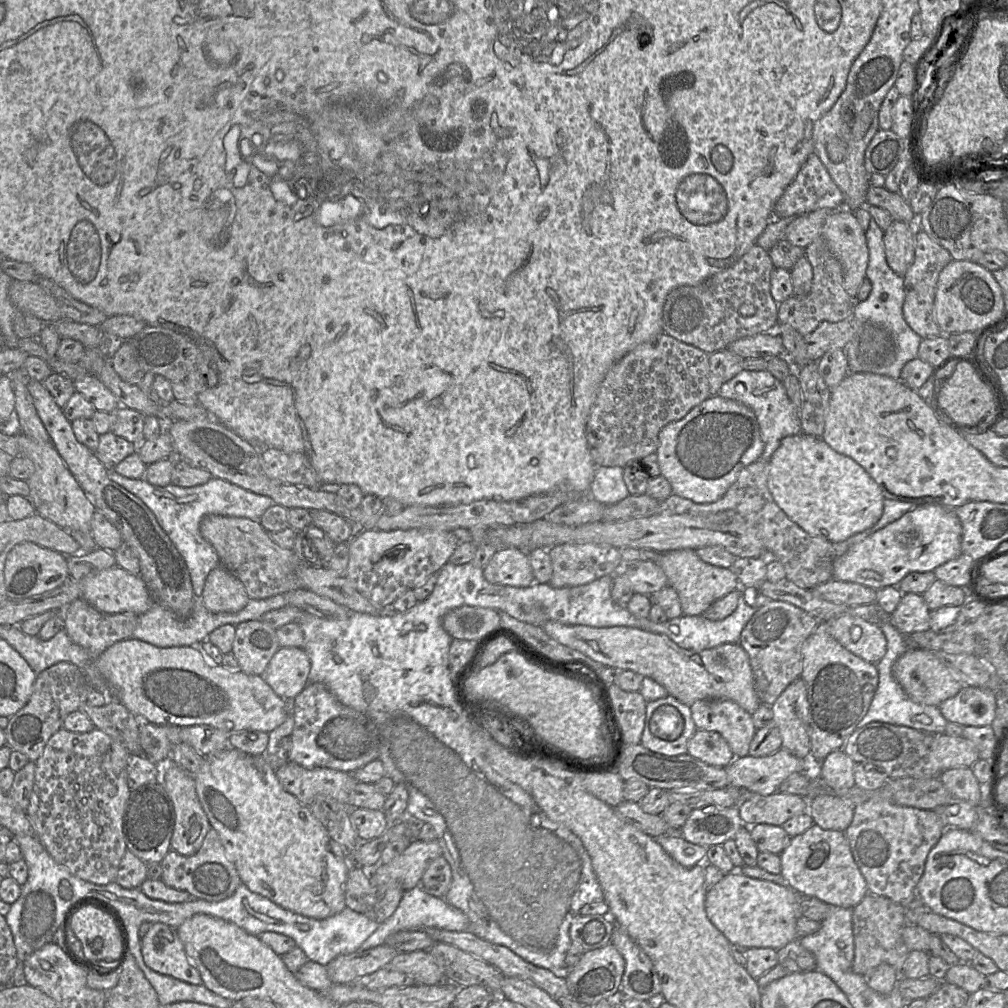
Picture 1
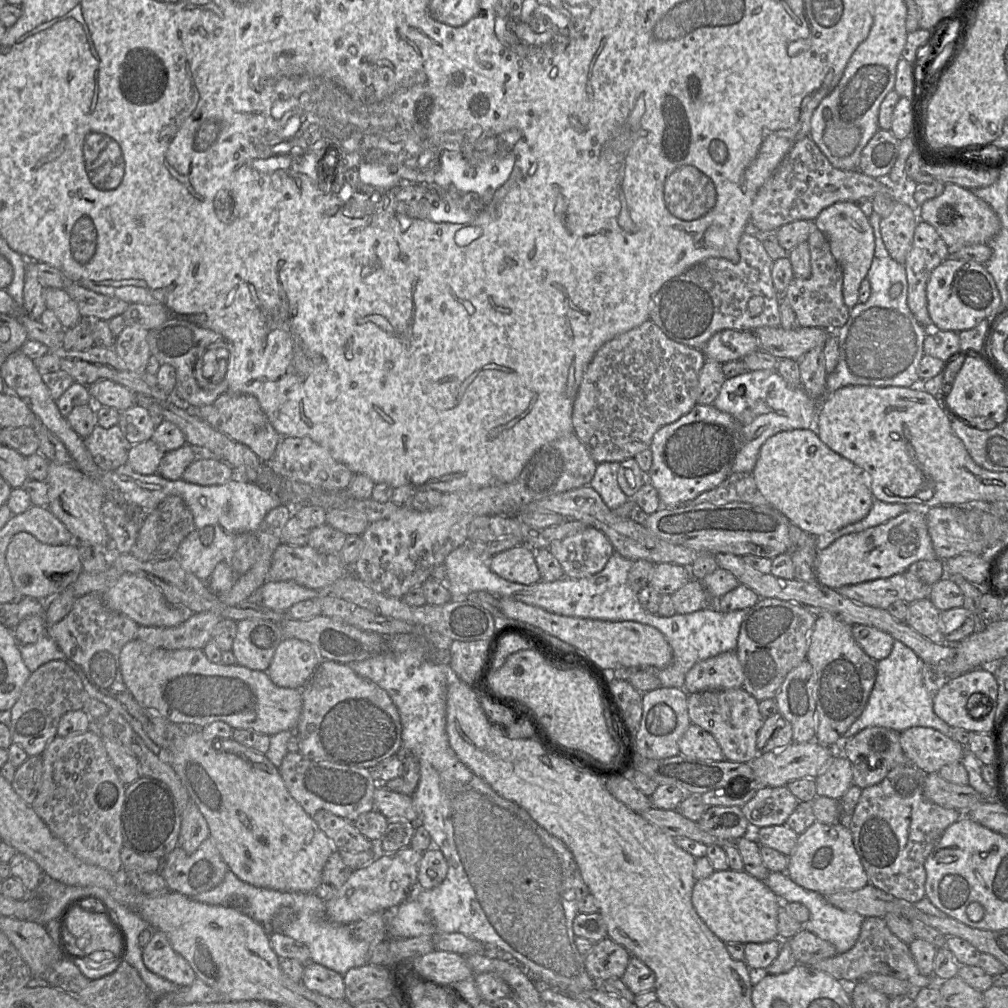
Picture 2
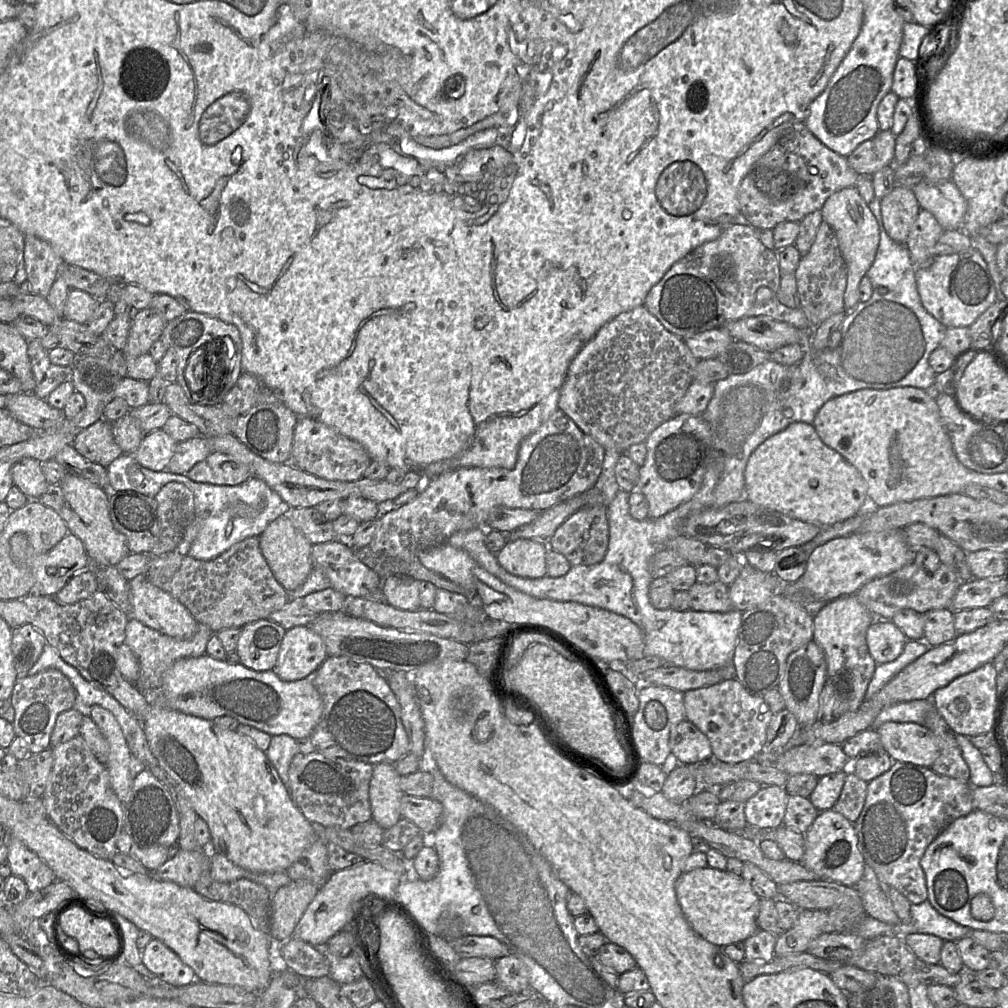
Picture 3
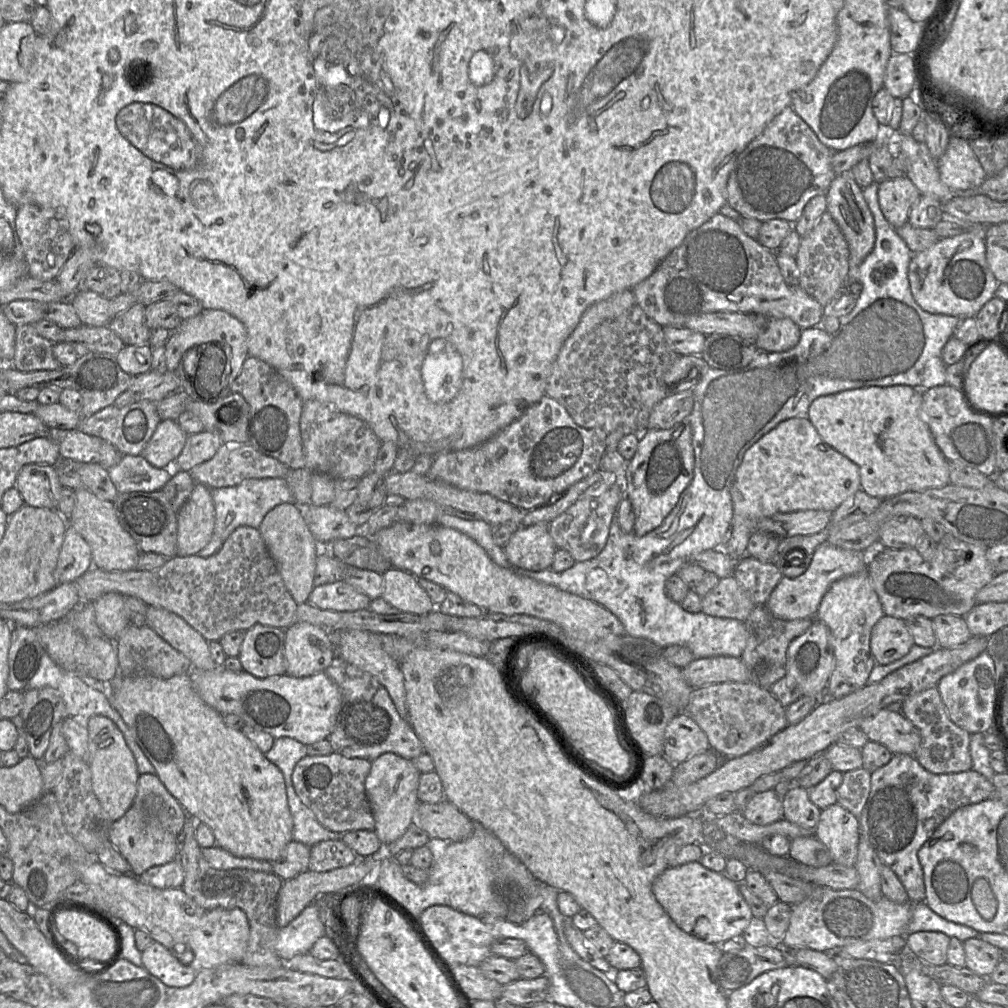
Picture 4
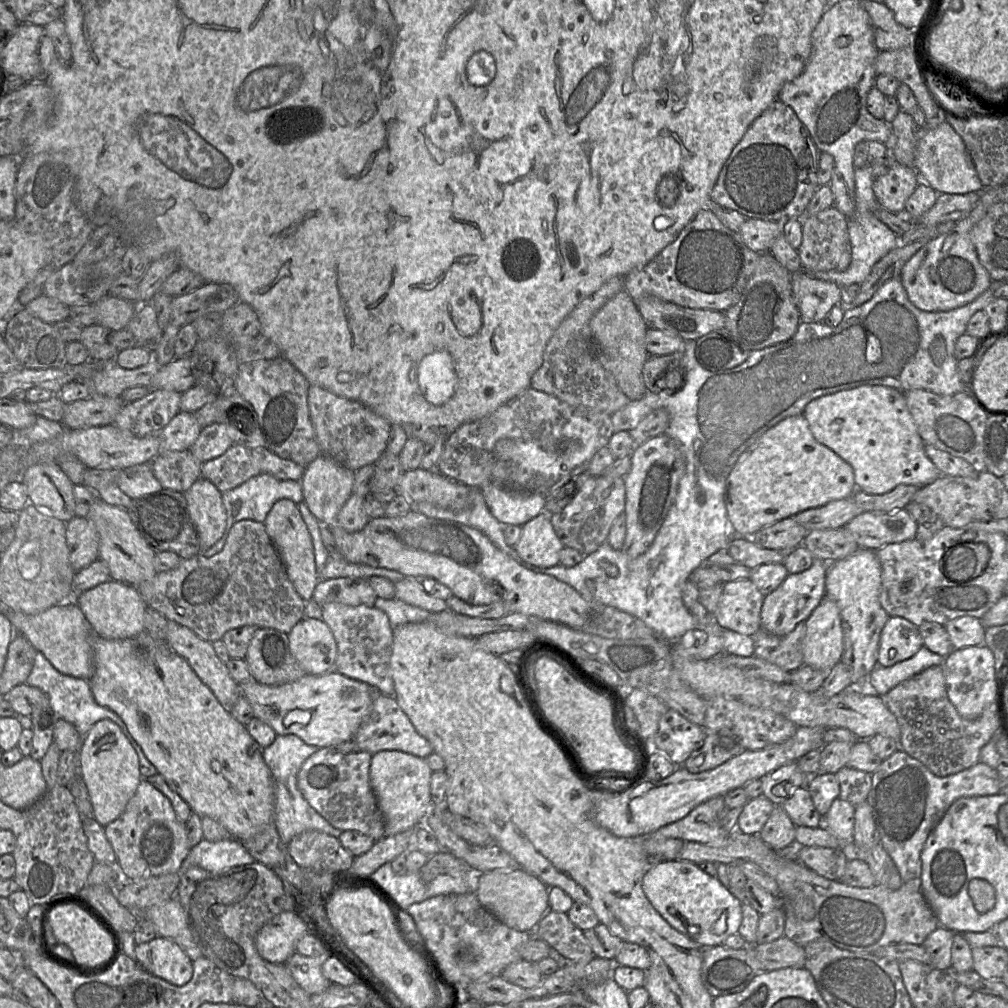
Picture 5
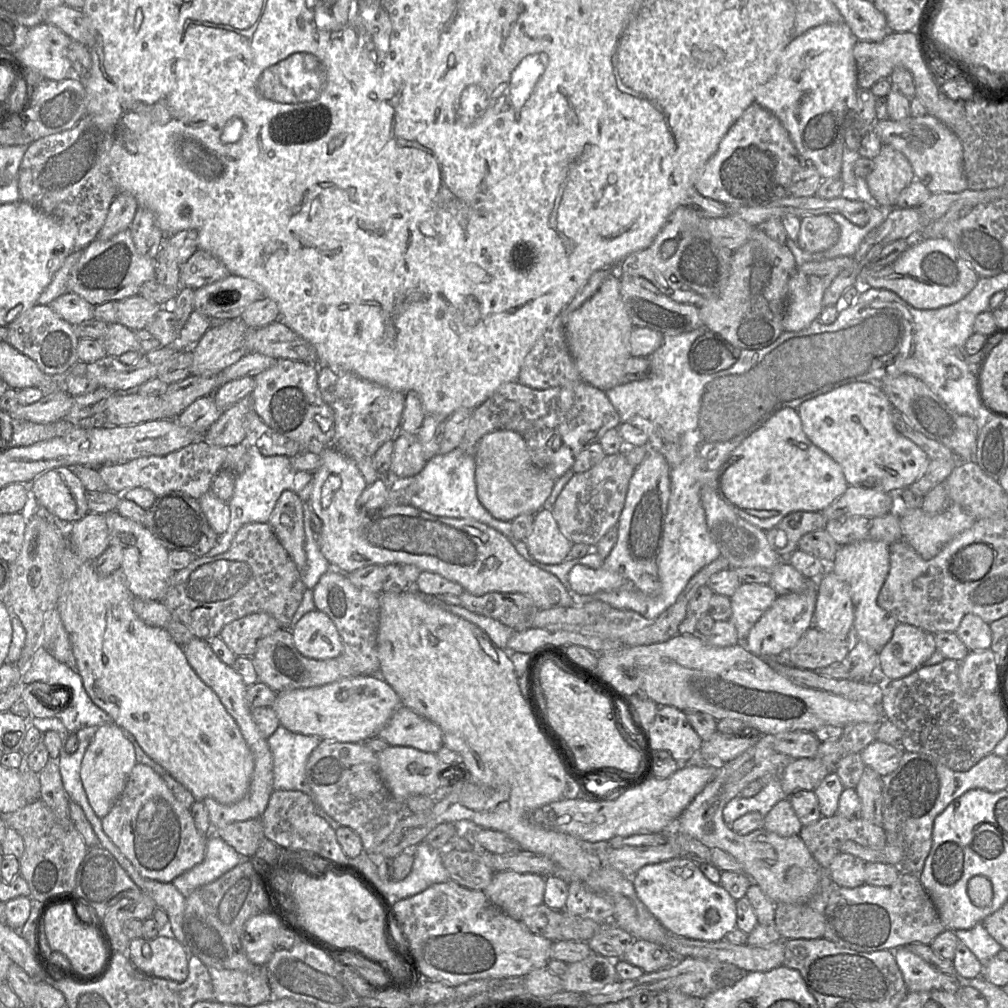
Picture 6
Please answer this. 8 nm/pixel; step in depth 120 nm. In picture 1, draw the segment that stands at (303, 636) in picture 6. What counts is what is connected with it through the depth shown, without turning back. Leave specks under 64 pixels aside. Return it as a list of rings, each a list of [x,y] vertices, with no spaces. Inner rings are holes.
[[[280,647],[261,676],[279,697],[291,704],[308,685],[310,669],[311,662],[303,648]]]

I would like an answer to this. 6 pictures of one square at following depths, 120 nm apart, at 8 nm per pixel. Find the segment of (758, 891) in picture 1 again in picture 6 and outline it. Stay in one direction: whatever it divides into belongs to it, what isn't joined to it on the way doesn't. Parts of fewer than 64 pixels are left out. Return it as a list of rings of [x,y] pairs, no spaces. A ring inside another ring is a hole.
[[[674,858],[667,861],[662,861],[655,864],[648,864],[642,867],[632,878],[635,892],[642,903],[653,914],[653,916],[671,933],[678,936],[683,936],[689,939],[701,941],[718,941],[726,937],[726,935],[733,931],[736,927],[736,900],[720,885],[714,884],[707,879],[700,871],[699,866],[693,861],[686,858]]]

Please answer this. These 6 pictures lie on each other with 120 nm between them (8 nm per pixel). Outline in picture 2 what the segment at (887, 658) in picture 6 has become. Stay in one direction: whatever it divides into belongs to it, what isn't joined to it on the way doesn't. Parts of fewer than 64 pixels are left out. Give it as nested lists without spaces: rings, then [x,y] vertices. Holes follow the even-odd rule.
[[[862,624],[852,625],[852,633],[857,644],[876,662],[890,655],[895,641],[890,634]]]

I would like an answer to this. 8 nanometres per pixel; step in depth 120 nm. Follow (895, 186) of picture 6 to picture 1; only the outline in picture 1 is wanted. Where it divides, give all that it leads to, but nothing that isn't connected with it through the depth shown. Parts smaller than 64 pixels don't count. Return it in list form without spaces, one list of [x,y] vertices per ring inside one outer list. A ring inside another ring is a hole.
[[[897,220],[884,231],[886,261],[896,274],[903,277],[914,260],[915,233],[916,223],[908,225]]]

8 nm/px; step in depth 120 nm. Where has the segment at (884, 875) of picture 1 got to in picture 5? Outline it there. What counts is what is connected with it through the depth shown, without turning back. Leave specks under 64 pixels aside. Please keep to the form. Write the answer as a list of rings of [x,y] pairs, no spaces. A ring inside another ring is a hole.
[[[898,749],[872,773],[867,802],[880,837],[880,844],[895,863],[903,884],[921,890],[921,853],[925,842],[949,807],[959,798],[1000,793],[1001,777],[983,762],[961,772],[939,777],[923,763]]]

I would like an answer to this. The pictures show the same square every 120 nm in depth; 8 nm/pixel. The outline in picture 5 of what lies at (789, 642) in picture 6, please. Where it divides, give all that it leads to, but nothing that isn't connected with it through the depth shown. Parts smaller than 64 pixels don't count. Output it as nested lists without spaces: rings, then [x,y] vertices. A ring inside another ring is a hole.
[[[814,559],[809,569],[801,573],[789,574],[777,589],[766,595],[760,613],[761,628],[770,634],[784,636],[792,632],[798,623],[807,620],[825,597],[828,566],[828,562]]]

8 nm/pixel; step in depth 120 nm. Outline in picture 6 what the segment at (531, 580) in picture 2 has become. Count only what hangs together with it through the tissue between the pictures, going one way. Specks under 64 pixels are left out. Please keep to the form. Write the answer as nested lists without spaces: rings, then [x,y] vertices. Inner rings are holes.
[[[544,508],[534,515],[533,531],[525,544],[534,558],[546,565],[564,562],[573,546],[561,532],[552,512]]]

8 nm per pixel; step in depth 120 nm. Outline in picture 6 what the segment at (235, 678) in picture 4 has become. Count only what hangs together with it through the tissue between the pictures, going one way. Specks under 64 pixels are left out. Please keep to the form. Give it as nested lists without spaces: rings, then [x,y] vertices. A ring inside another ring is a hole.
[[[357,675],[318,687],[277,692],[272,704],[280,725],[303,735],[340,743],[357,743],[378,736],[401,701],[393,688],[377,675]]]

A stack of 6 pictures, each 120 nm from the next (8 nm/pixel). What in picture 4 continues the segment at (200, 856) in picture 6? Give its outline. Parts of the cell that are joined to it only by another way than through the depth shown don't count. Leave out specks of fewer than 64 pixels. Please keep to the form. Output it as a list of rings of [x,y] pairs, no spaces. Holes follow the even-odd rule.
[[[150,794],[143,800],[133,801],[128,811],[113,822],[108,832],[108,839],[115,849],[130,865],[130,874],[138,877],[149,868],[164,865],[178,858],[176,835],[163,828],[159,821],[161,797]]]

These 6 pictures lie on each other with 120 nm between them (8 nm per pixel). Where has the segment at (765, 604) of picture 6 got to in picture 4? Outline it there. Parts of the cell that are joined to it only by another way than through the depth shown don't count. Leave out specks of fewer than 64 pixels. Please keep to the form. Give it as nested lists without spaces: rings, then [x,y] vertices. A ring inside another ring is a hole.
[[[735,577],[720,579],[718,585],[702,597],[702,612],[719,618],[745,622],[756,604]]]

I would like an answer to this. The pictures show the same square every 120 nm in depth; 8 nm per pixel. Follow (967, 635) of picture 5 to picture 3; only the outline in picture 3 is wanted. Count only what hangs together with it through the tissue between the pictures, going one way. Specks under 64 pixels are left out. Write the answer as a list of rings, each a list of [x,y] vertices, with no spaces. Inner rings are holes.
[[[950,608],[928,611],[924,614],[924,620],[924,640],[929,647],[950,642],[958,636],[954,613]]]

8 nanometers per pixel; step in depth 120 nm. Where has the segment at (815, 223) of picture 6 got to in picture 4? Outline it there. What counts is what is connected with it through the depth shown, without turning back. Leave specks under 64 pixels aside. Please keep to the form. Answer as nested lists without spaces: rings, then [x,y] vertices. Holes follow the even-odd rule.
[[[826,211],[813,230],[801,238],[796,255],[799,286],[823,307],[831,305],[844,290],[849,271],[849,246],[832,215]]]

